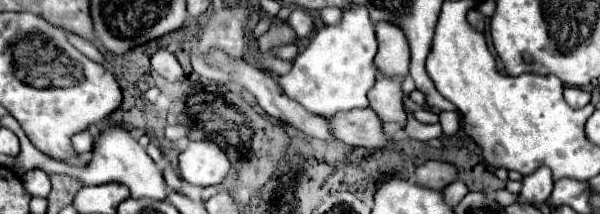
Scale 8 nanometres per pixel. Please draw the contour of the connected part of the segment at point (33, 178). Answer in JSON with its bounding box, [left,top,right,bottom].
[23,169,51,197]

